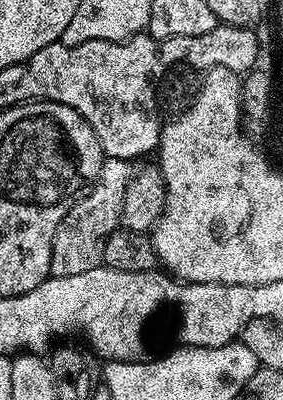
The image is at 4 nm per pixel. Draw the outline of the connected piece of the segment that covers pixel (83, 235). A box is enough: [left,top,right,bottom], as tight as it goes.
[50,159,133,275]

